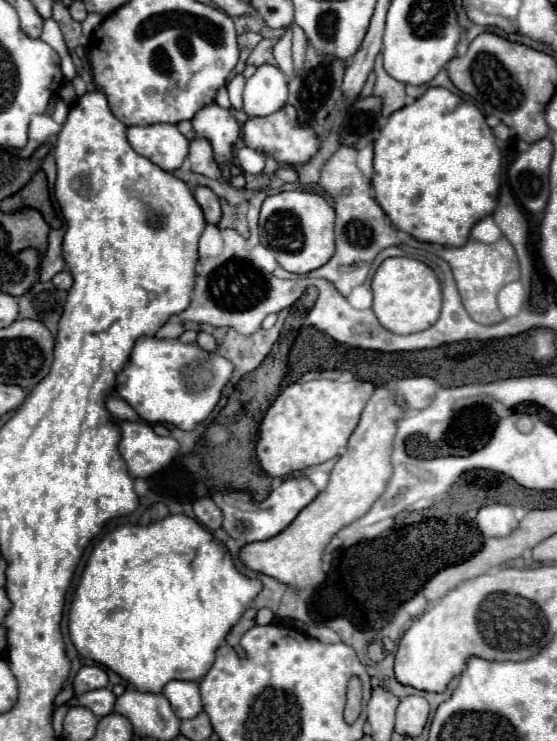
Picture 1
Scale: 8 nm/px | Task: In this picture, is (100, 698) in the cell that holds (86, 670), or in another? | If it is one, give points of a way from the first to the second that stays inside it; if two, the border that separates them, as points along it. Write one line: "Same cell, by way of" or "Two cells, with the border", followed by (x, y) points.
Two cells, with the border (74, 696), (82, 695), (83, 693), (94, 691), (95, 689), (109, 687)

